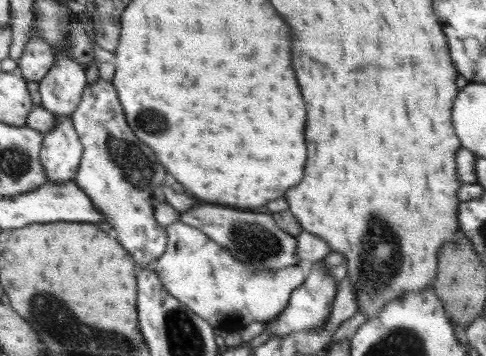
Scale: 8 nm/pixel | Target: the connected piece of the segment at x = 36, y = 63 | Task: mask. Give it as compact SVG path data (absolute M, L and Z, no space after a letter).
M36 36L26 42L18 68L25 79L39 82L51 67L54 67L56 58L57 53L51 49L49 43L44 38Z

